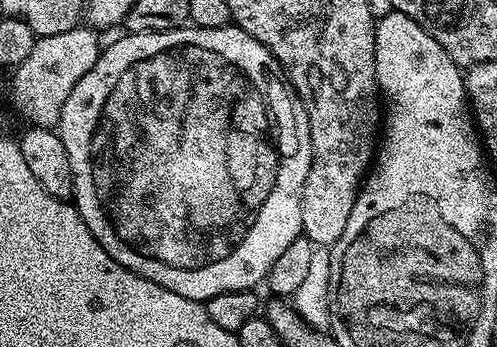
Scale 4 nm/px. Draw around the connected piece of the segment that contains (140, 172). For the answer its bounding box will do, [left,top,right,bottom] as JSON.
[59,24,311,304]

